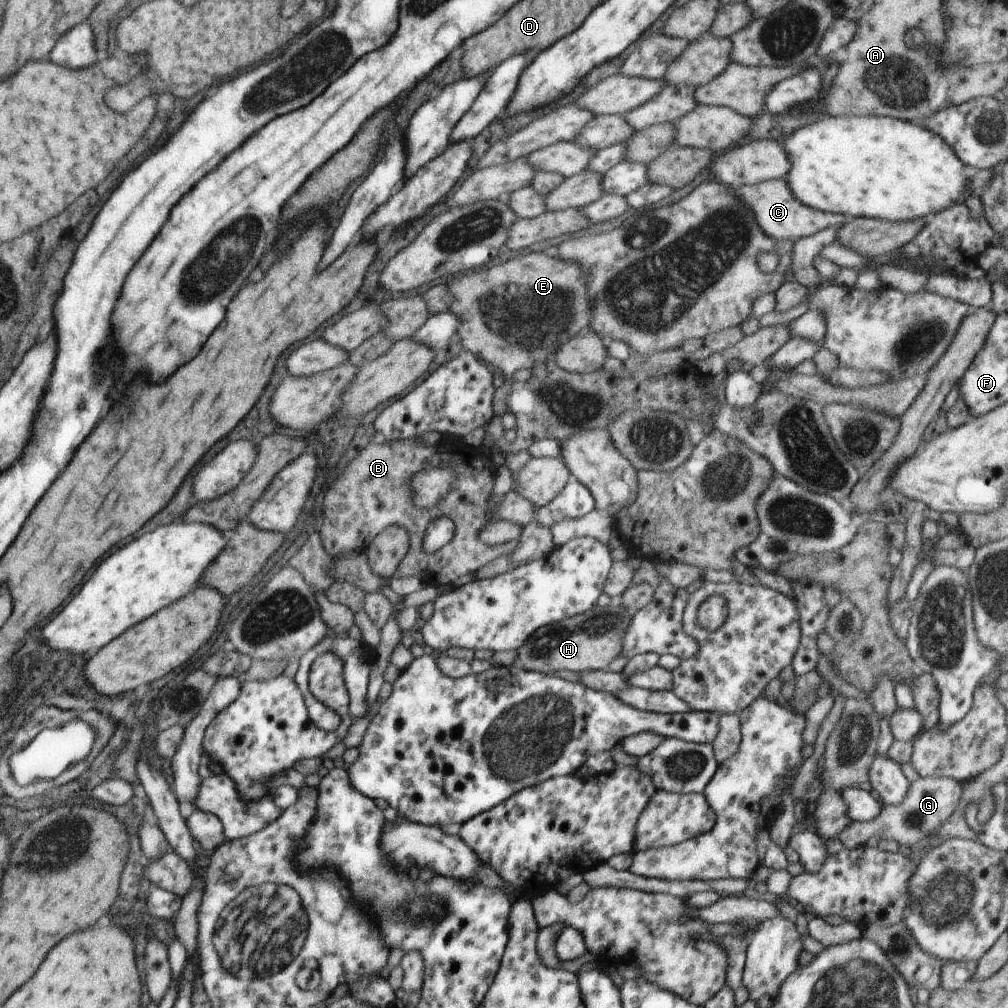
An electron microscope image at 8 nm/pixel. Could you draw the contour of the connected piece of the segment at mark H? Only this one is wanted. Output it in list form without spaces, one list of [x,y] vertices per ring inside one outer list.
[[[594,605],[590,610],[543,626],[518,649],[515,666],[539,673],[568,670],[568,672],[601,671],[623,651],[623,640],[631,623],[631,614],[624,605]]]

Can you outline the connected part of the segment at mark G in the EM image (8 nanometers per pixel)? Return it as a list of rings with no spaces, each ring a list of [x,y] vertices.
[[[919,777],[918,780],[911,782],[908,792],[904,795],[904,800],[900,804],[884,805],[876,818],[869,821],[852,821],[839,835],[839,840],[846,849],[855,849],[856,847],[866,846],[866,841],[872,836],[884,840],[894,840],[899,846],[912,846],[912,844],[925,844],[929,841],[933,832],[943,823],[948,822],[953,812],[957,809],[963,793],[961,781],[952,777]]]

